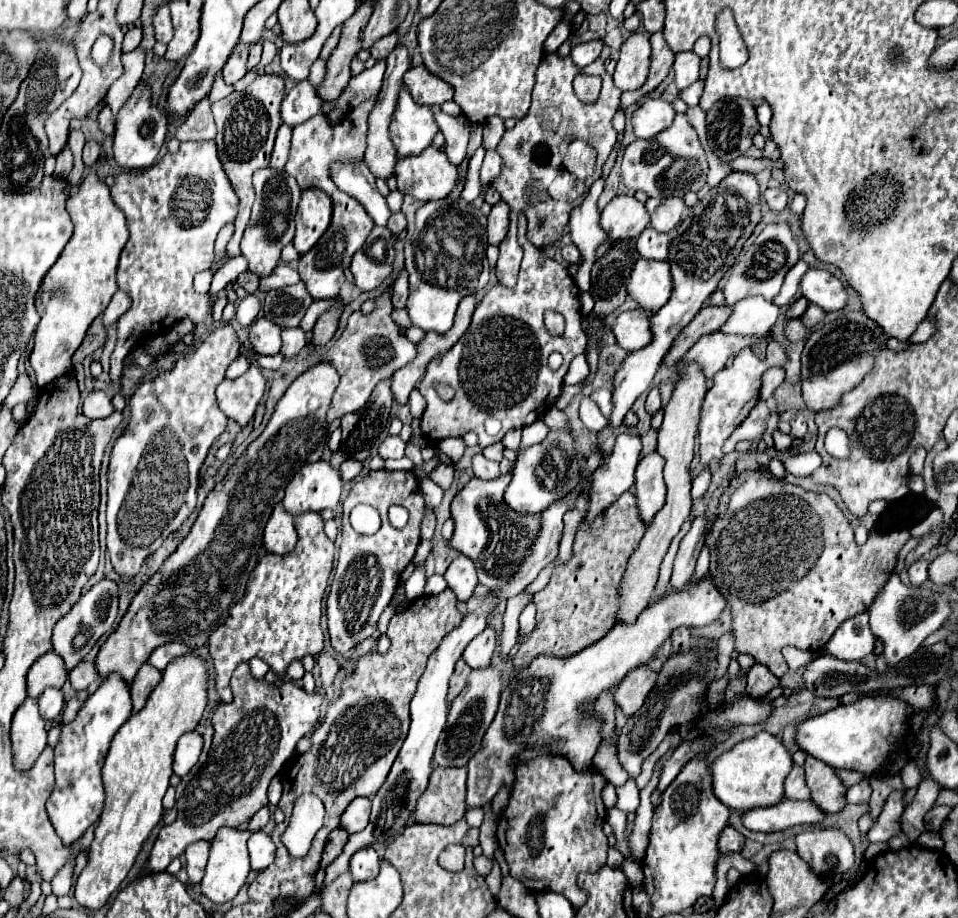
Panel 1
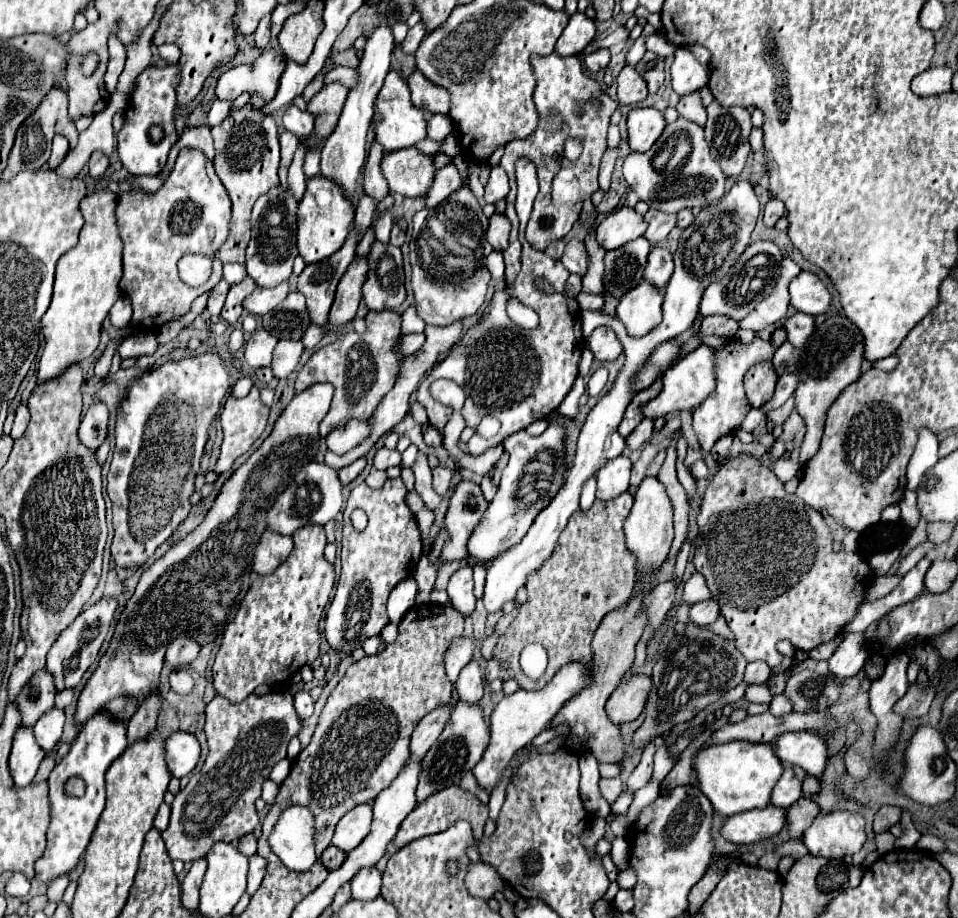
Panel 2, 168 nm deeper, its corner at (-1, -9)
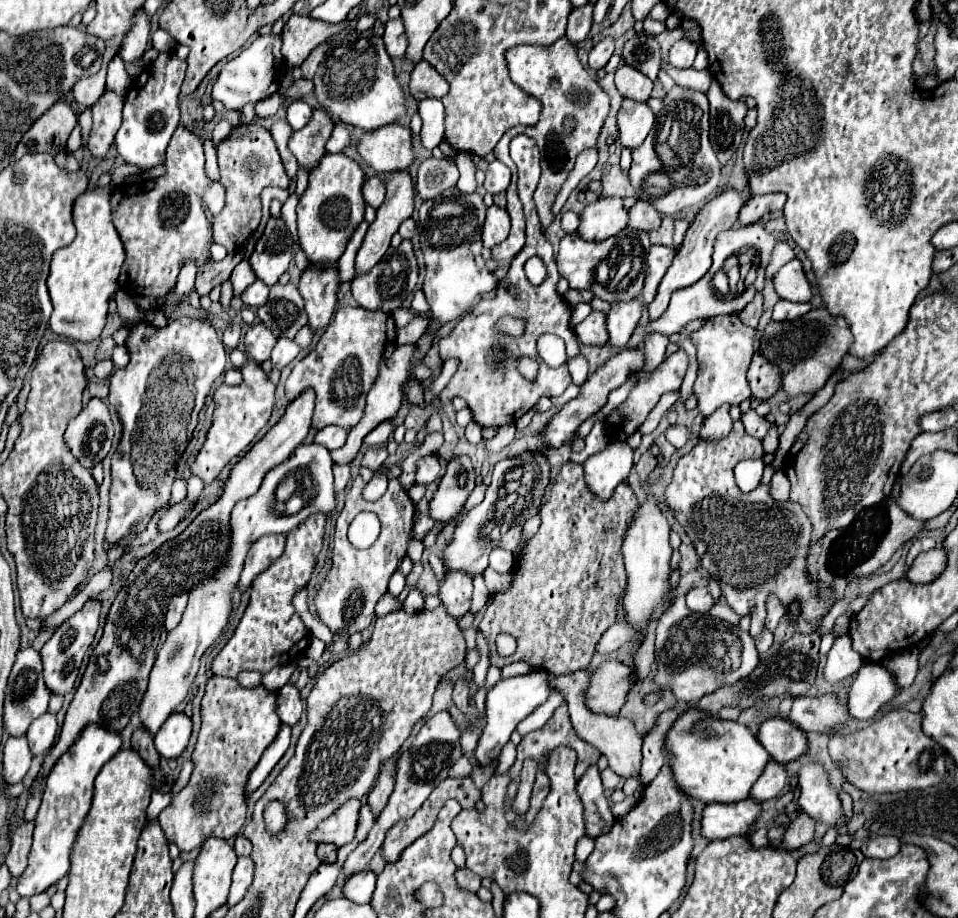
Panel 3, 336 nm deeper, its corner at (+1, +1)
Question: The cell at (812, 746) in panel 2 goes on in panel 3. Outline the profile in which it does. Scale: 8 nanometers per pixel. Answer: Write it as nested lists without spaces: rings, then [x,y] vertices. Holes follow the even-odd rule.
[[[780,717],[764,719],[760,723],[756,739],[770,753],[770,759],[782,765],[798,759],[808,751],[808,739],[804,731],[798,725]]]

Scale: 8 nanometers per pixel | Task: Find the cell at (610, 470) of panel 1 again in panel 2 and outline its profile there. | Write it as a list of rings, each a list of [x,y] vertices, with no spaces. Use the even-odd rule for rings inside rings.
[[[618,455],[616,459],[608,461],[596,475],[598,479],[596,499],[614,499],[620,493],[628,491],[630,469],[632,469],[632,461],[624,455]]]

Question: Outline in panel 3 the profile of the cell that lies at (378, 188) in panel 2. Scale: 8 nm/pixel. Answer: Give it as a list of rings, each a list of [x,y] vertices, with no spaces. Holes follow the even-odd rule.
[[[370,177],[364,183],[364,199],[370,207],[378,209],[384,201],[384,195],[386,195],[386,187],[384,187],[384,181],[380,177]]]

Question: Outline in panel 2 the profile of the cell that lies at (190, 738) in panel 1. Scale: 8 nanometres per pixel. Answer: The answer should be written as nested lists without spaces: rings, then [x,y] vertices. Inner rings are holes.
[[[176,731],[166,739],[166,763],[176,779],[188,775],[200,759],[200,743],[192,733]]]

